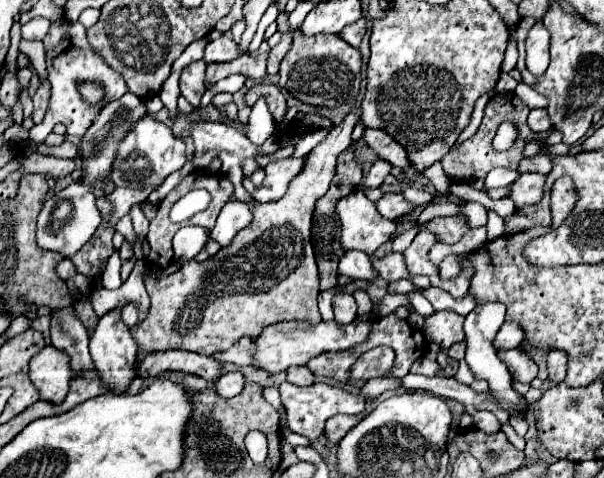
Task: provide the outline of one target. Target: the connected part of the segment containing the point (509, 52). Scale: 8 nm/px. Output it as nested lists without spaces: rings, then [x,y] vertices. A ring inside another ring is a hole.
[[[510,38],[508,48],[506,48],[506,58],[504,58],[504,64],[502,64],[502,72],[510,72],[510,70],[516,66],[516,60],[518,60],[516,40],[514,40],[514,38]]]

